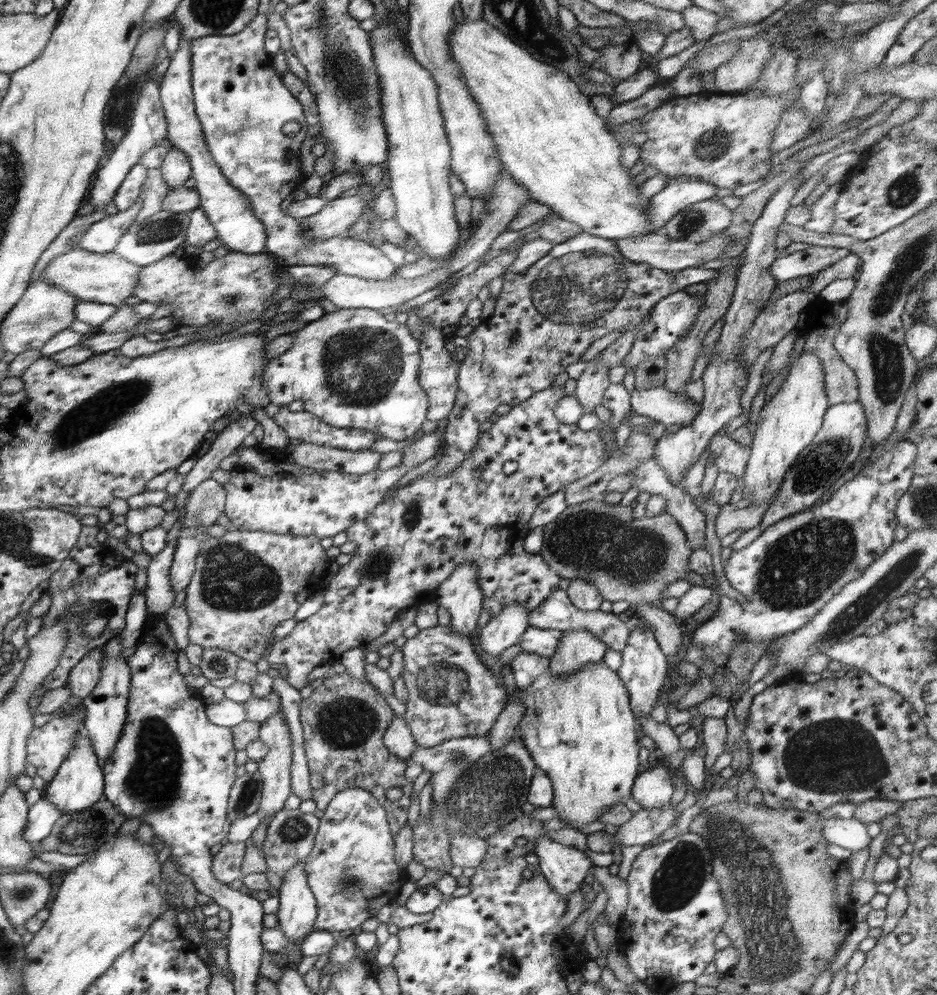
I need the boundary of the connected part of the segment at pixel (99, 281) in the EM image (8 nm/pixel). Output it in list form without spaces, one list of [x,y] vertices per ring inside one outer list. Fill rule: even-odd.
[[[79,246],[53,258],[44,269],[41,277],[49,283],[62,287],[65,291],[76,295],[80,301],[92,301],[100,304],[121,306],[136,294],[139,284],[139,273],[142,267],[116,253],[94,254],[82,250]]]

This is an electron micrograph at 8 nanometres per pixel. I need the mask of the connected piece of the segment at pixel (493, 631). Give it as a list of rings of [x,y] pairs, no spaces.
[[[510,603],[481,628],[478,644],[494,656],[521,640],[529,623],[529,610],[520,603]]]

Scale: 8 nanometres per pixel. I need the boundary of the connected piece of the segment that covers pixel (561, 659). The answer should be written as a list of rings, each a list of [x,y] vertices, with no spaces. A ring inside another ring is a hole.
[[[569,630],[563,632],[562,640],[555,649],[555,653],[549,657],[550,673],[554,677],[566,677],[578,673],[578,671],[588,667],[589,664],[596,664],[603,660],[607,651],[607,646],[591,632],[587,630]]]

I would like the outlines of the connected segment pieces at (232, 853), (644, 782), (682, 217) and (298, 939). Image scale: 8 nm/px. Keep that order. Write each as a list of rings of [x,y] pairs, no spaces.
[[[230,842],[222,845],[214,860],[216,881],[229,885],[242,878],[241,866],[245,855],[245,842]]]
[[[666,766],[644,767],[635,778],[631,798],[644,809],[661,809],[670,806],[674,792],[672,770]]]
[[[706,200],[690,204],[675,214],[660,232],[666,233],[674,240],[686,239],[700,242],[710,238],[714,233],[724,233],[731,225],[733,211],[720,201]]]
[[[305,860],[292,867],[283,877],[279,889],[280,906],[275,912],[278,927],[286,939],[299,945],[314,931],[316,900],[307,884]]]

